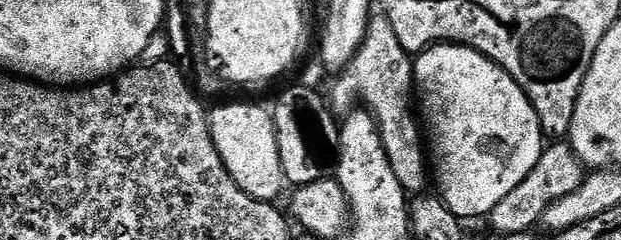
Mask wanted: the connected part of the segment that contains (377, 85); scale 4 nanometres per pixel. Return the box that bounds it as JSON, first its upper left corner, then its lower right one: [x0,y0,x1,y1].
[329,18,429,191]

